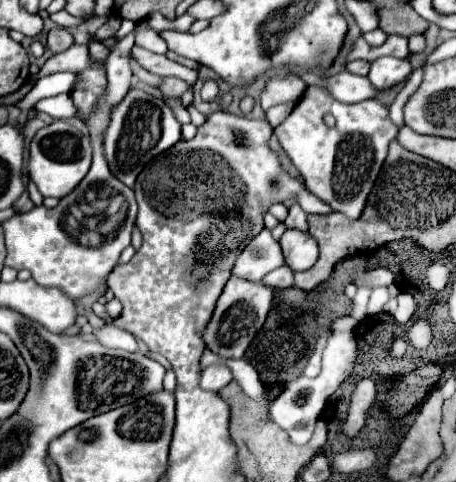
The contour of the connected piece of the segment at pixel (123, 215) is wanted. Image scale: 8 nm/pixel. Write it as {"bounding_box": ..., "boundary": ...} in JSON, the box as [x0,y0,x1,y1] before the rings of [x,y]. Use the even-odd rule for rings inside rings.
{"bounding_box":[2,32,138,300],"boundary":[[[134,32],[124,40],[110,46],[106,58],[108,70],[108,92],[98,102],[94,114],[88,120],[88,132],[92,138],[94,158],[92,168],[86,178],[52,210],[44,206],[34,206],[30,212],[16,214],[2,224],[6,236],[6,266],[16,270],[30,270],[32,278],[42,286],[58,286],[70,298],[80,300],[96,292],[102,280],[118,264],[122,250],[130,244],[132,226],[136,220],[138,204],[134,190],[124,186],[116,176],[112,176],[104,154],[102,154],[102,132],[108,126],[108,116],[114,104],[122,100],[132,84],[130,68],[130,48],[134,46]]]}

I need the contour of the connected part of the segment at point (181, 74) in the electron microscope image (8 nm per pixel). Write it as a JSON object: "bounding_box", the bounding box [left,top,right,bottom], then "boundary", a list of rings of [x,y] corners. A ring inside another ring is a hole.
{"bounding_box":[132,46,196,84],"boundary":[[[140,46],[132,48],[132,56],[144,70],[148,70],[152,74],[158,74],[158,76],[178,76],[178,78],[186,80],[188,84],[196,82],[196,70],[190,70],[190,68],[182,66],[180,62],[174,62],[174,60],[170,60],[166,56],[154,54],[154,52],[150,52],[146,48],[140,48]]]}

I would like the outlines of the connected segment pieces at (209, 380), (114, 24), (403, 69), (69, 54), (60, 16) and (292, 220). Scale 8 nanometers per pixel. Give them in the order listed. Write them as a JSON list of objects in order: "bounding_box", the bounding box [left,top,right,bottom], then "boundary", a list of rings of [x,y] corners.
[{"bounding_box":[200,364,232,390],"boundary":[[[212,364],[208,368],[202,370],[202,378],[200,378],[200,386],[204,390],[222,390],[226,384],[232,382],[232,372],[228,366],[224,364]]]},{"bounding_box":[93,16,121,41],"boundary":[[[111,16],[107,22],[96,31],[93,39],[95,41],[104,41],[107,38],[114,37],[120,27],[121,21],[121,18]]]},{"bounding_box":[368,58,412,90],"boundary":[[[378,58],[370,66],[368,80],[374,84],[378,90],[388,90],[394,84],[404,82],[412,72],[410,62],[400,60],[400,58]]]},{"bounding_box":[30,44,90,84],"boundary":[[[74,44],[70,46],[68,50],[60,52],[60,54],[54,54],[42,68],[38,74],[34,74],[30,78],[30,82],[34,84],[36,80],[44,78],[44,76],[50,76],[54,72],[80,72],[88,66],[90,62],[90,56],[88,56],[89,49],[88,46],[80,46],[80,44]]]},{"bounding_box":[52,12,84,26],"boundary":[[[58,12],[58,14],[52,14],[52,20],[58,24],[58,26],[78,26],[80,22],[84,22],[82,18],[74,18],[74,16],[70,16],[68,12]]]},{"bounding_box":[286,204,308,230],"boundary":[[[292,204],[288,208],[288,216],[286,216],[286,226],[288,228],[298,228],[298,230],[306,230],[308,222],[306,222],[306,212],[300,208],[300,204]]]}]

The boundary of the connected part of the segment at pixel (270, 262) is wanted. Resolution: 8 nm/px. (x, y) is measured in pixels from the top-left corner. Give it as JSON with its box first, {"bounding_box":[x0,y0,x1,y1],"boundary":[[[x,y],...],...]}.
{"bounding_box":[232,228,284,282],"boundary":[[[264,228],[238,256],[232,274],[244,280],[260,282],[268,272],[284,264],[284,254],[278,240],[272,238],[270,230]]]}

